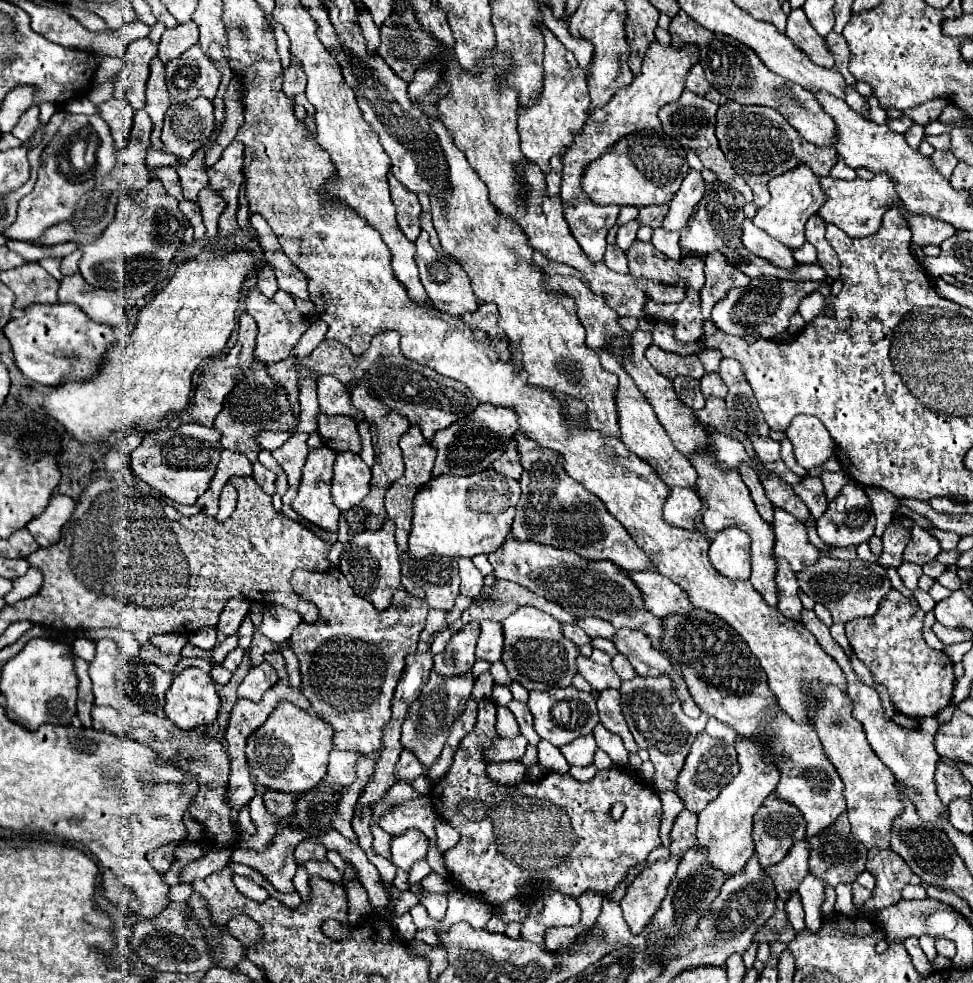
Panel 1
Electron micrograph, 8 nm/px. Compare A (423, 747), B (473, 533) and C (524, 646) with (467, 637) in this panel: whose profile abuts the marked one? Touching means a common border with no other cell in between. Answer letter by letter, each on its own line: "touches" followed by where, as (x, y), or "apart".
A: touches (448, 675)
B: apart
C: apart

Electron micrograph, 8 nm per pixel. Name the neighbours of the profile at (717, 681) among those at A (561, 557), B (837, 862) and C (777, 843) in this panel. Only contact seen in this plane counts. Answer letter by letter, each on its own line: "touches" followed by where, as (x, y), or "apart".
A: touches (661, 635)
B: touches (827, 826)
C: touches (797, 807)

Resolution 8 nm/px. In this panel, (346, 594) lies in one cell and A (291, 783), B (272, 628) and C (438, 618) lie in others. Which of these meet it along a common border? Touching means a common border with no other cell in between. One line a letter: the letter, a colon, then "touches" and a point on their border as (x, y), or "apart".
A: touches (327, 723)
B: touches (294, 629)
C: touches (421, 631)

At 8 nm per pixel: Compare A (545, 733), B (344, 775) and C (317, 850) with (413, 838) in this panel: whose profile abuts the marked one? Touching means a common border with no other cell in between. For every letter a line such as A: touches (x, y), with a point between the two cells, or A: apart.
A: apart
B: apart
C: apart

